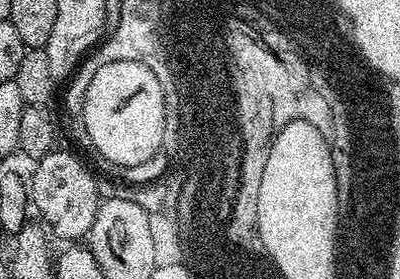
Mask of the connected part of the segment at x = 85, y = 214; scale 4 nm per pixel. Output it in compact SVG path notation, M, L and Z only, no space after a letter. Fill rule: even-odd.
M56 150L45 154L34 165L35 173L29 176L29 195L34 211L39 211L42 223L46 225L52 233L55 232L61 239L67 240L63 242L79 242L79 240L88 235L93 226L93 218L97 218L97 210L101 203L101 195L99 196L99 188L95 185L95 176L74 156L71 152L62 152Z

